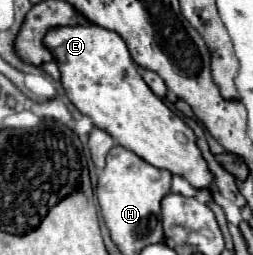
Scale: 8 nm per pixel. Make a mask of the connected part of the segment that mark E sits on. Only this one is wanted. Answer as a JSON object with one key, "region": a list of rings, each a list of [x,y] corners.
{"region":[[[97,24],[57,26],[45,34],[43,44],[51,50],[59,66],[67,98],[81,114],[89,116],[97,128],[111,134],[123,148],[135,152],[145,162],[183,176],[195,188],[209,188],[213,174],[195,144],[193,130],[143,82],[127,44],[117,32]]]}

